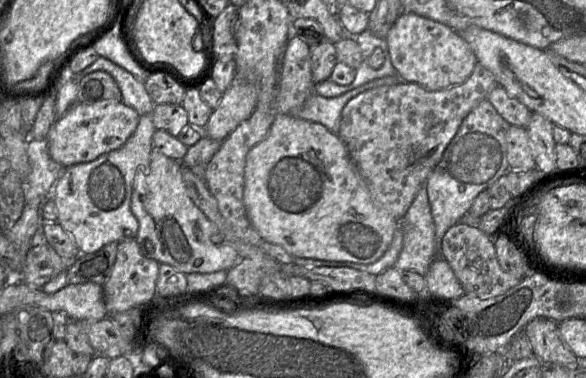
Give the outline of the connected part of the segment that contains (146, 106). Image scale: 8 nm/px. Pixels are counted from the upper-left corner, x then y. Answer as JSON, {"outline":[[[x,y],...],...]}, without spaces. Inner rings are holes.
{"outline":[[[99,57],[93,64],[75,74],[74,80],[79,85],[84,76],[95,71],[110,74],[120,88],[123,103],[136,110],[140,116],[153,112],[155,104],[146,90],[144,80],[138,80],[133,74],[104,57]]]}

